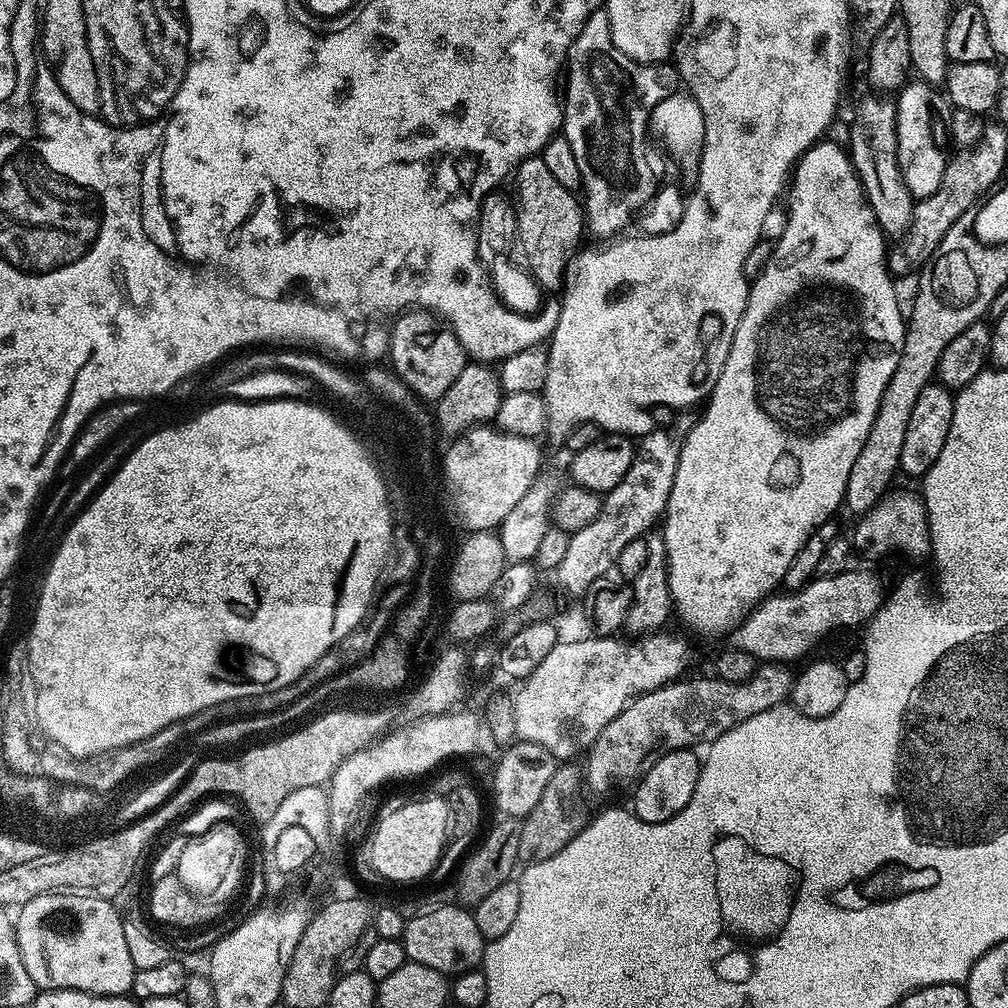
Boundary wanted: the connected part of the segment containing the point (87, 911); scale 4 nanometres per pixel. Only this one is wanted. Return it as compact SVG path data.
M57 890L19 905L17 912L20 913L15 913L14 923L22 966L26 966L26 974L30 974L37 989L65 988L95 996L128 996L131 993L136 967L130 962L130 949L126 946L125 920L116 913L111 899L95 894L65 894Z

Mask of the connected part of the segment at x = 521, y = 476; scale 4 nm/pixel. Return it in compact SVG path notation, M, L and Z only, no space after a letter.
M473 426L461 431L444 454L448 458L449 484L460 488L460 508L476 529L492 530L514 510L522 494L530 490L534 478L542 471L540 448L535 439L502 432L495 426Z

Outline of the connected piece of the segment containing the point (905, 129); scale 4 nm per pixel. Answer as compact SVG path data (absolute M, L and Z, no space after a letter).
M923 82L905 83L895 97L896 129L898 130L898 166L902 170L902 178L910 190L913 201L930 198L942 186L943 172L947 168L949 157L944 156L944 148L940 145L940 135L946 132L946 124L936 113L932 105L933 89Z

